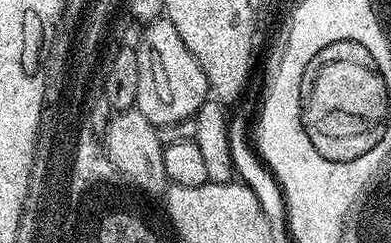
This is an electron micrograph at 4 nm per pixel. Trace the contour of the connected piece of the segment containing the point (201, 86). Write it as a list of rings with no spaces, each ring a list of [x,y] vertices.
[[[159,19],[149,22],[145,26],[142,38],[136,41],[138,51],[138,62],[140,63],[140,87],[138,88],[138,100],[136,108],[148,119],[153,125],[165,127],[165,125],[178,125],[181,121],[189,122],[194,114],[198,112],[200,106],[211,96],[210,84],[192,51],[184,47],[184,39],[172,27],[172,23],[165,19]]]

